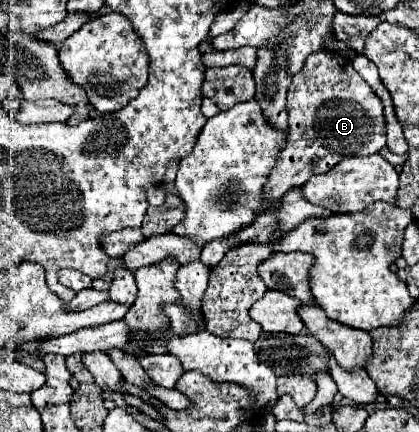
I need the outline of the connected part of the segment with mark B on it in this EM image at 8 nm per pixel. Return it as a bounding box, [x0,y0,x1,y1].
[265,50,387,202]

